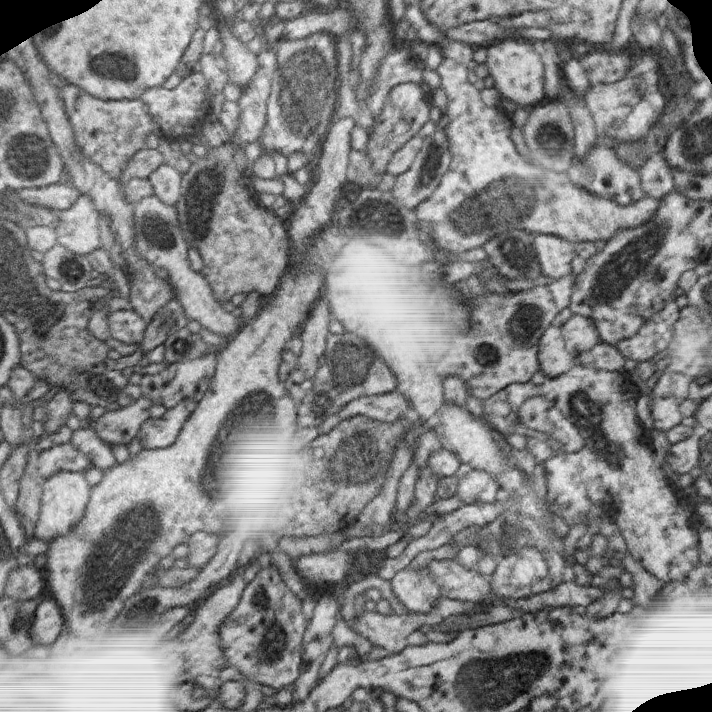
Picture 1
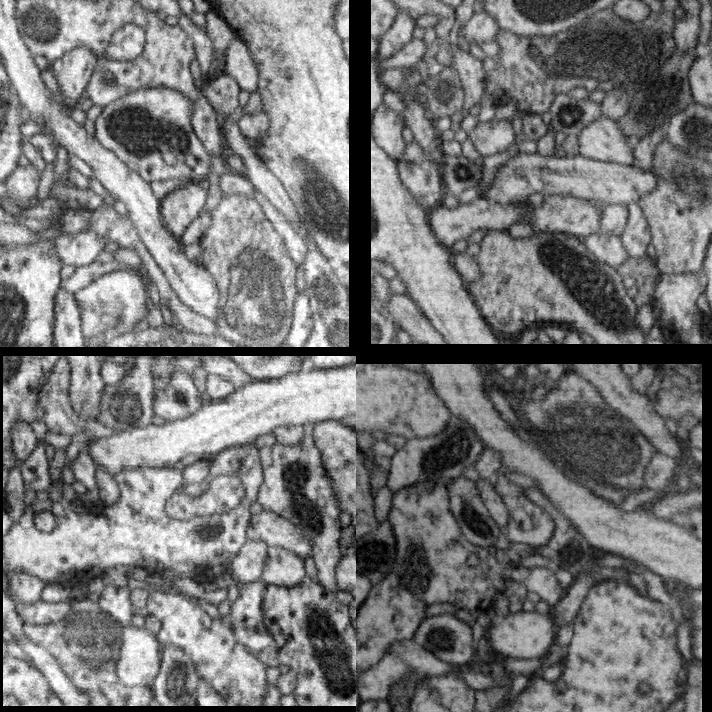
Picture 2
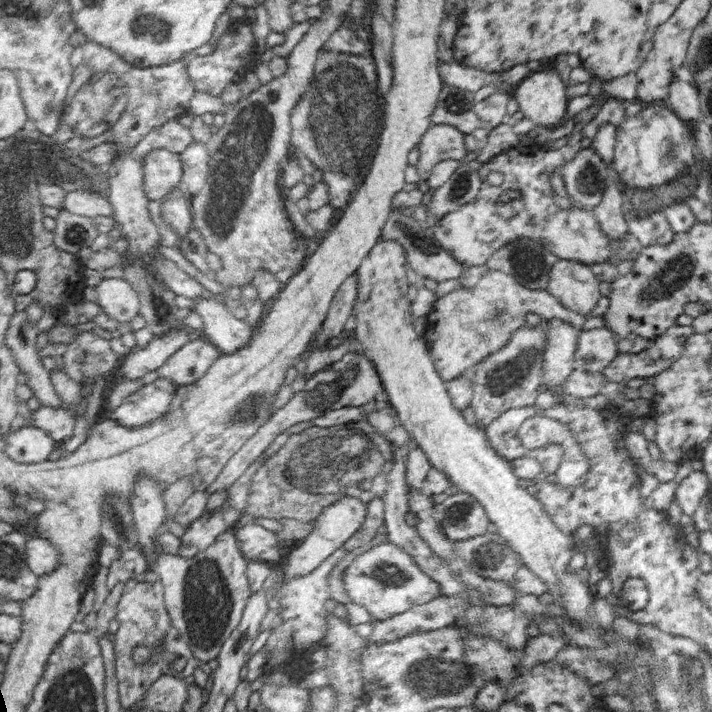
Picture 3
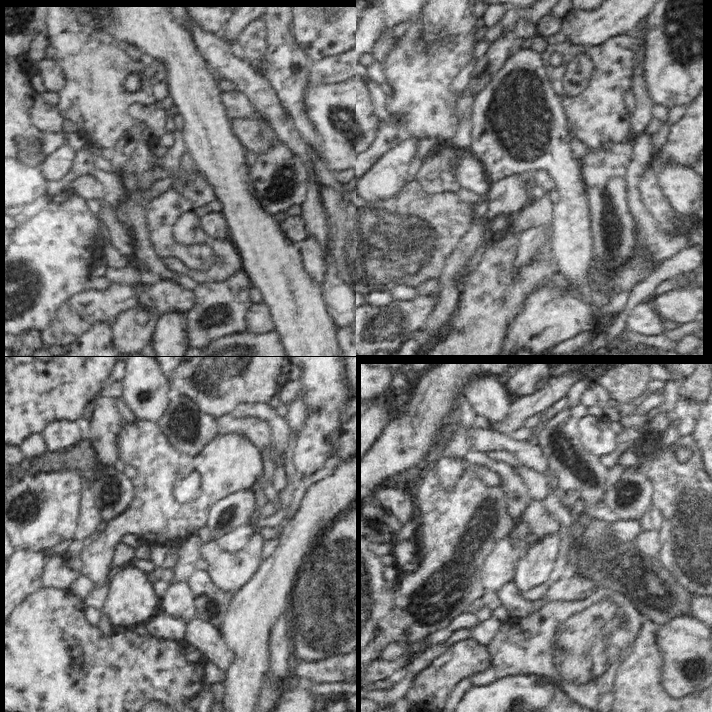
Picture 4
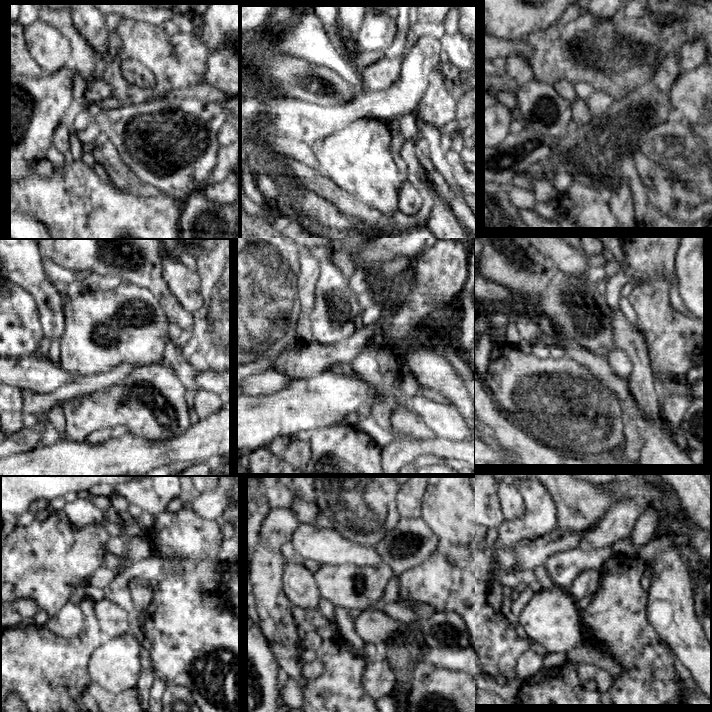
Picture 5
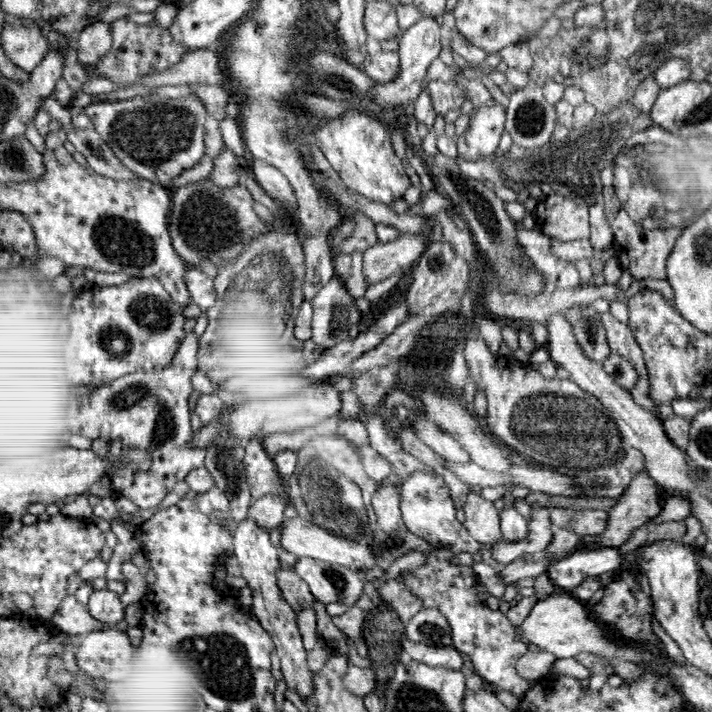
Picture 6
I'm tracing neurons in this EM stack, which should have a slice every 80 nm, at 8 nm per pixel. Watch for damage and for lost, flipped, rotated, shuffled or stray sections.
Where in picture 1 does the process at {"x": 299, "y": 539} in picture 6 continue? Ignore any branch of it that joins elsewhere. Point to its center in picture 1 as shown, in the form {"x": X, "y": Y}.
{"x": 555, "y": 358}

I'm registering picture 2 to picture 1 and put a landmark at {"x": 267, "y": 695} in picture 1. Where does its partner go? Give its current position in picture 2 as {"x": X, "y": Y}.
{"x": 92, "y": 109}

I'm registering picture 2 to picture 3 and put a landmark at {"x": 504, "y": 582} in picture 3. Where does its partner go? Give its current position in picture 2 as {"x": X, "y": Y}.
{"x": 91, "y": 410}

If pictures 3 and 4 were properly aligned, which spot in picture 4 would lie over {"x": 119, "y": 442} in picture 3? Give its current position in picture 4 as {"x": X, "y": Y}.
{"x": 590, "y": 295}

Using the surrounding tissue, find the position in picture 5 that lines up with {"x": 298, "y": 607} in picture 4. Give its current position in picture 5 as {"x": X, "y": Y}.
{"x": 579, "y": 447}

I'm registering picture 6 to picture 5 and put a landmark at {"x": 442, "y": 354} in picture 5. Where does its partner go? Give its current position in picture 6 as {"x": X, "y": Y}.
{"x": 438, "y": 367}

